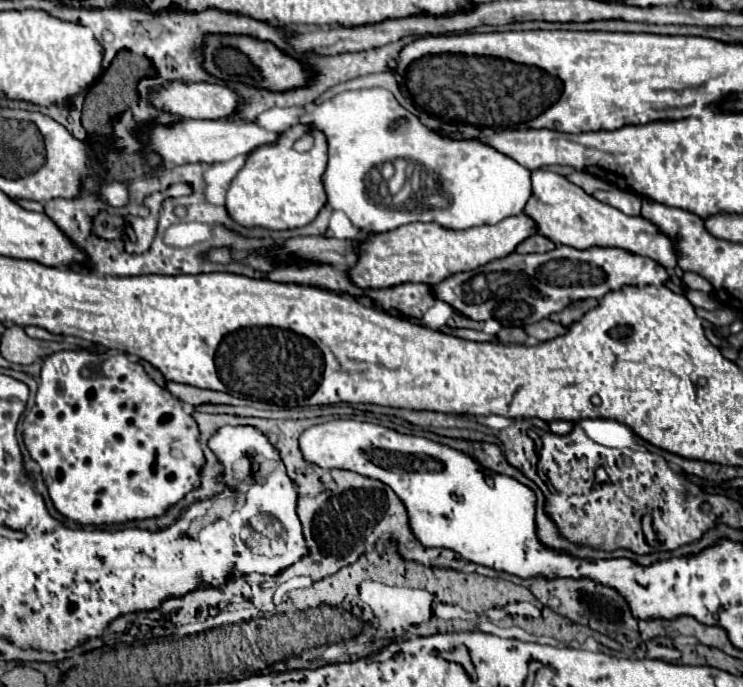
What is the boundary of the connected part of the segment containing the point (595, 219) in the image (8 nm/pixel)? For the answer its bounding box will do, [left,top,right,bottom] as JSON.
[523,170,677,270]

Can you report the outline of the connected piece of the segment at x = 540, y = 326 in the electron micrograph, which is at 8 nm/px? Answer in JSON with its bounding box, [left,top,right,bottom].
[529,320,567,342]

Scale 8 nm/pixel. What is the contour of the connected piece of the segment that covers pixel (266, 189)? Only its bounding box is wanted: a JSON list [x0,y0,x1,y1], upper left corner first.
[227,124,328,230]

